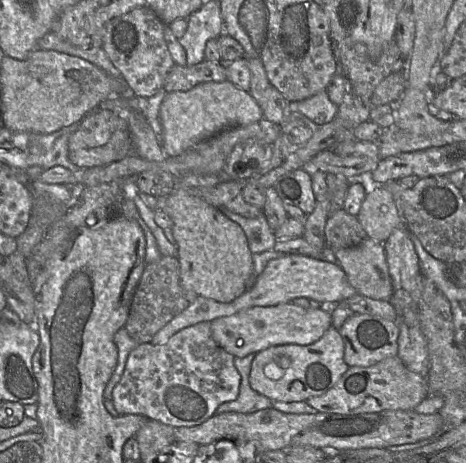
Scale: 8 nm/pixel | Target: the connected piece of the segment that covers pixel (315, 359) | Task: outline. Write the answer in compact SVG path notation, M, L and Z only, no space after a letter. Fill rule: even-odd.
M332 325L322 337L309 345L282 344L270 346L257 353L251 363L249 374L250 387L272 401L297 402L310 397L320 396L331 389L349 366L344 361L344 342L339 331Z

